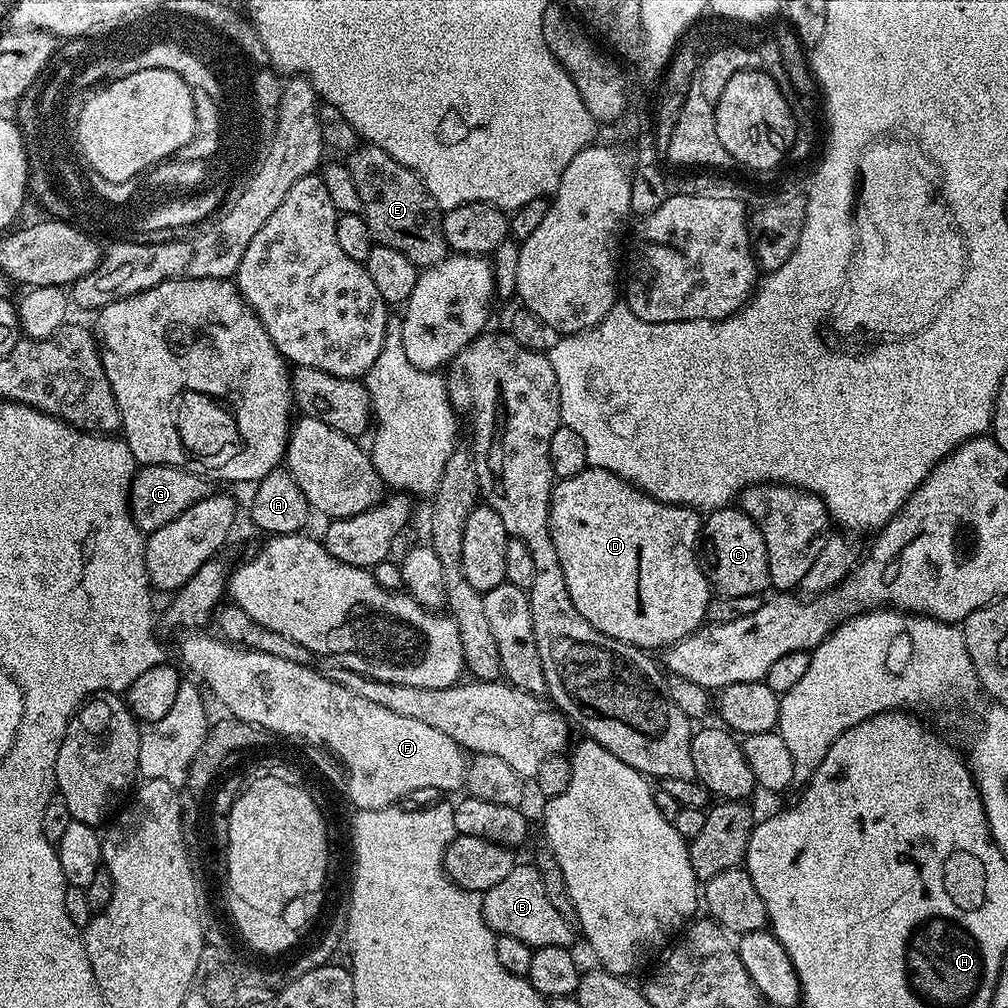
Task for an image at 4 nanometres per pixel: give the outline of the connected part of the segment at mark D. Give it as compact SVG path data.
M589 466L582 474L574 474L574 478L553 487L550 530L570 598L578 614L602 634L645 650L664 650L705 623L710 580L696 561L696 539L702 536L702 516L697 509L664 504L627 480Z

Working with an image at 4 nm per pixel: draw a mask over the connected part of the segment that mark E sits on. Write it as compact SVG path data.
M367 142L361 143L354 151L347 153L346 163L354 178L354 186L358 190L364 221L371 230L376 244L385 244L406 254L406 258L410 258L410 262L414 262L420 270L434 266L448 257L450 249L444 237L442 209L436 205L430 190L426 190L426 186L419 180L416 173L402 166L402 162L390 158L386 150Z

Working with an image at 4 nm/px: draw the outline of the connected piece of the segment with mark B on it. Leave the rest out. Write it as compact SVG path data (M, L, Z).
M532 862L517 863L502 882L483 893L482 899L484 921L497 936L518 938L518 942L526 942L533 950L546 946L568 948L571 945L574 928L554 910L553 903L546 896L539 871Z

